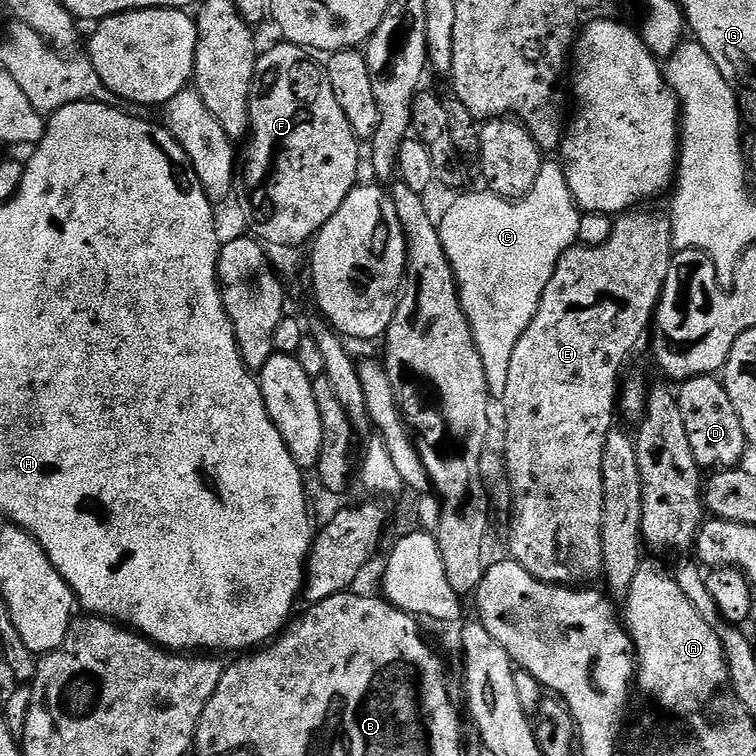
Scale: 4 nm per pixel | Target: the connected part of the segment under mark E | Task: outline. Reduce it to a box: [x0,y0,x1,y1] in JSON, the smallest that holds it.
[502,210,674,586]

